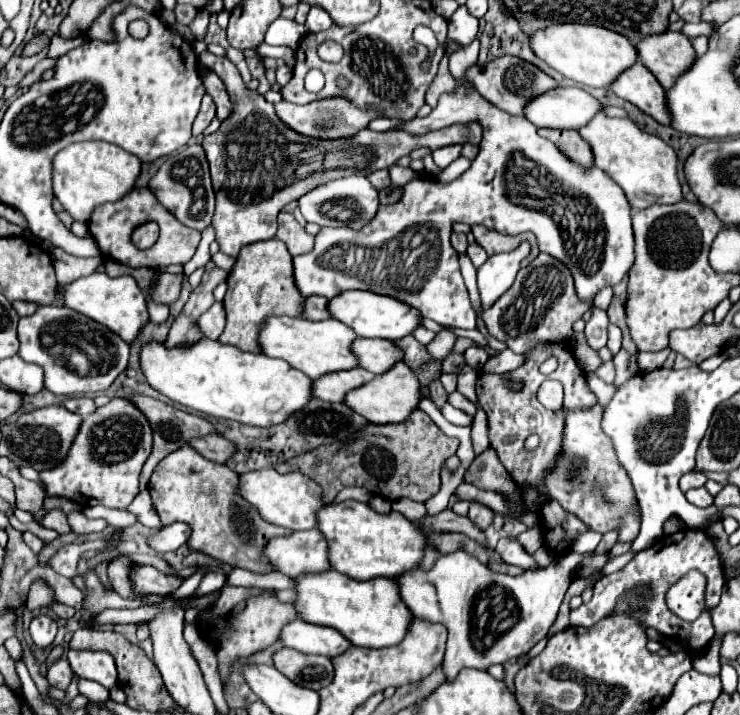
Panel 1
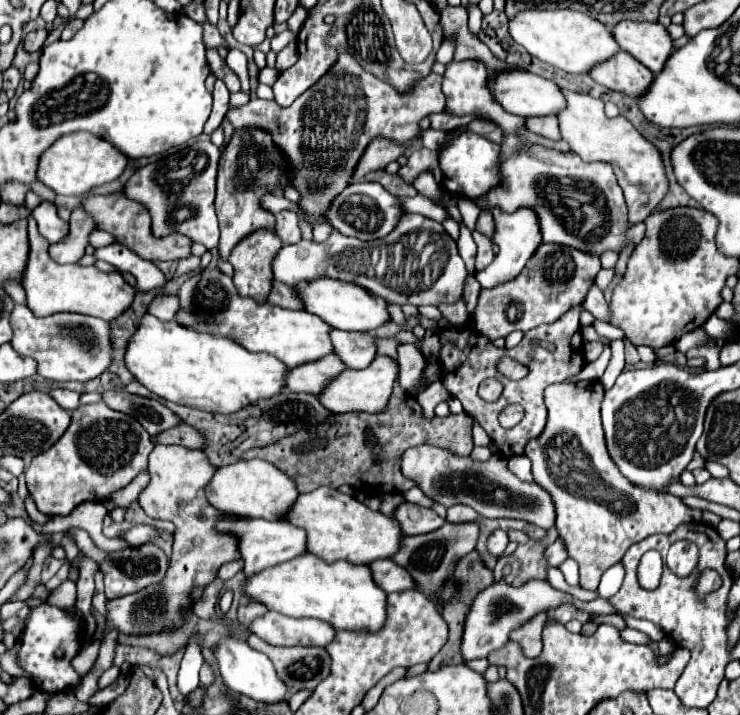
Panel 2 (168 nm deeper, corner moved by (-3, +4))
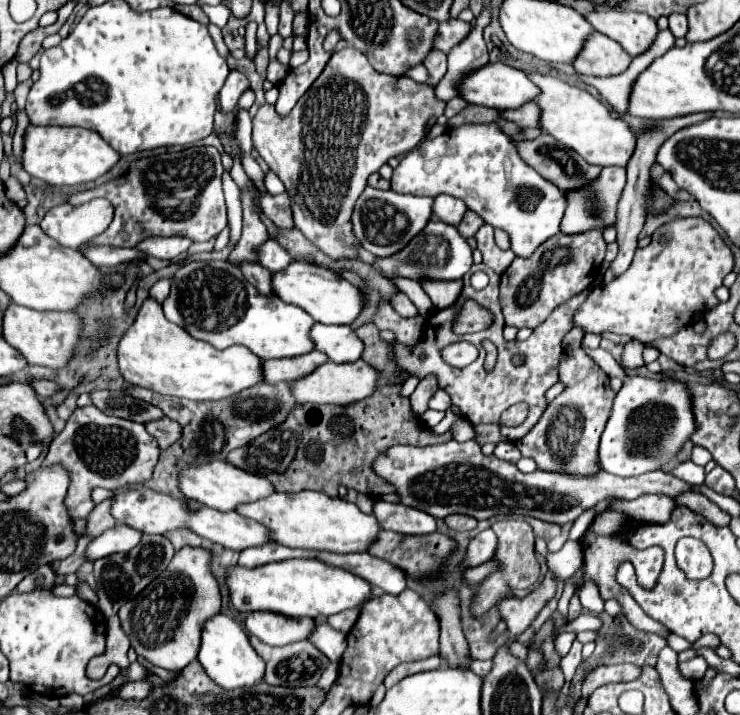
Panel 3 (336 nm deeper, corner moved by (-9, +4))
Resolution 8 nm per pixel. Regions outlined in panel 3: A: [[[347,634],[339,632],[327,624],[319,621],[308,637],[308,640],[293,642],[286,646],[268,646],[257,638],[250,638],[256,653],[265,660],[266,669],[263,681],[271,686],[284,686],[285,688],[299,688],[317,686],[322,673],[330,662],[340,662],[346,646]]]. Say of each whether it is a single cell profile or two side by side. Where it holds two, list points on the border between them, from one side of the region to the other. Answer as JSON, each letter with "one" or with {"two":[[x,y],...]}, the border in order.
{"A":{"two":[[307,640],[311,641],[331,661]]}}

